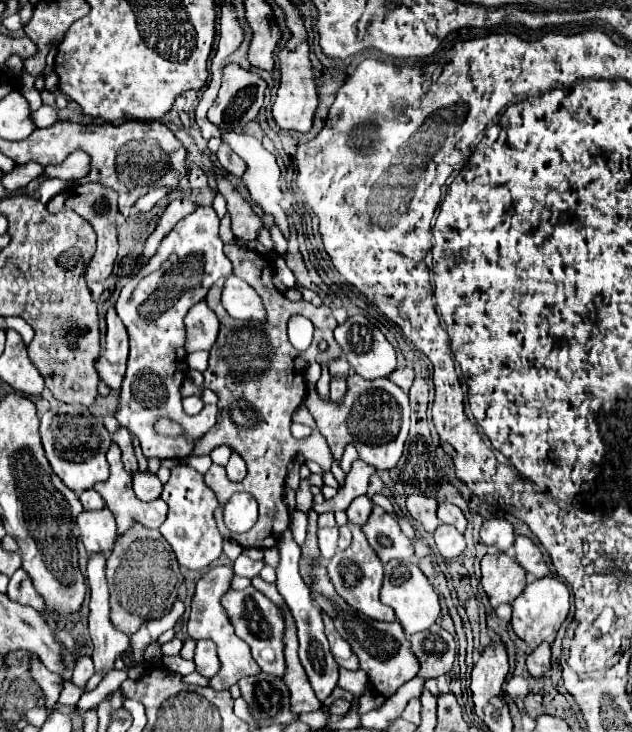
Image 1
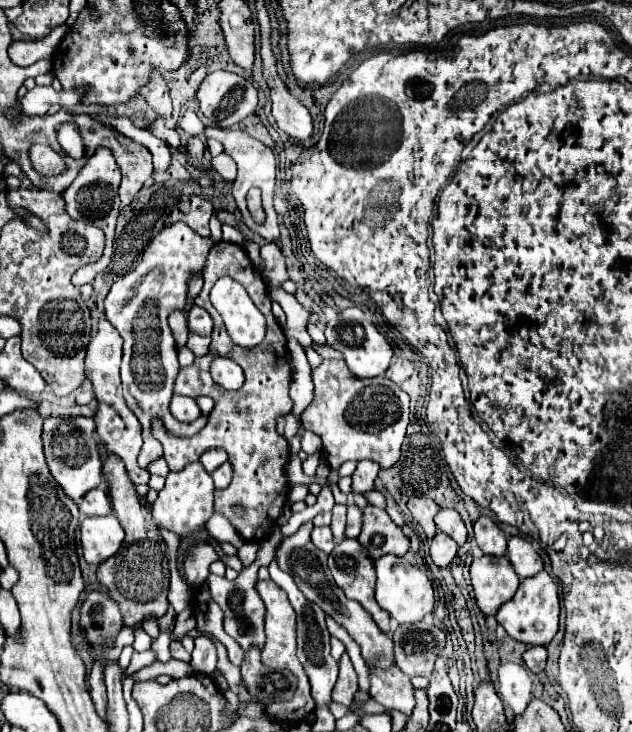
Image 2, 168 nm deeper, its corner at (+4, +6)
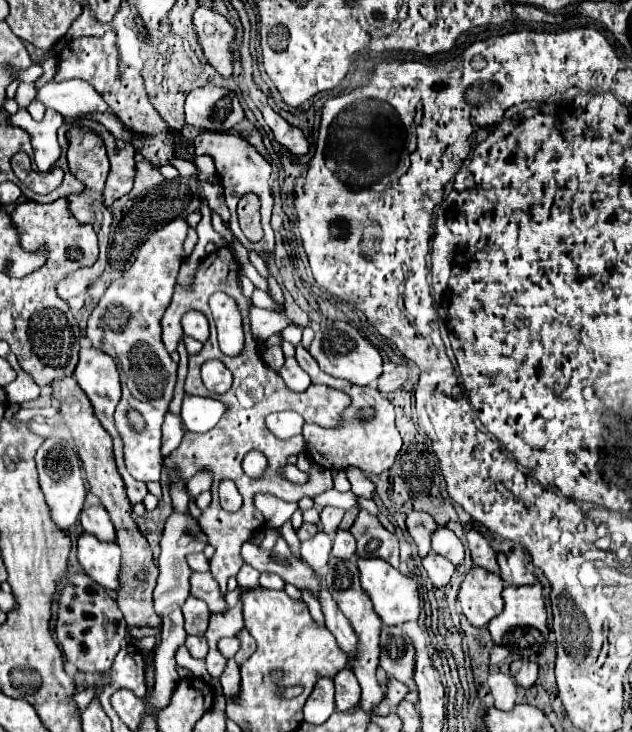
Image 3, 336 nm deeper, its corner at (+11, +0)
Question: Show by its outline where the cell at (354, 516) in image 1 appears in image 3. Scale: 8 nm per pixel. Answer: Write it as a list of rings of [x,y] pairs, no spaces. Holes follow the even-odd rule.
[[[338,529],[334,533],[334,543],[332,543],[332,555],[338,559],[352,559],[356,553],[356,539],[352,537],[350,531]]]

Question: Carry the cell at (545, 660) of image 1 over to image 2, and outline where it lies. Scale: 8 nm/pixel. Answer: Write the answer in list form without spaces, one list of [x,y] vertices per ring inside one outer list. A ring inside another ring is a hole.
[[[535,645],[535,647],[529,647],[525,653],[523,653],[523,661],[525,665],[533,671],[533,673],[541,673],[545,669],[545,661],[547,661],[547,649],[543,645]]]

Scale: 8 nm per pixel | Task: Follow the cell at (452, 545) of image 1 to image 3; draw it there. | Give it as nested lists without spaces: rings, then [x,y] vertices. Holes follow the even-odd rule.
[[[428,553],[428,557],[424,559],[424,569],[426,569],[432,585],[442,589],[450,583],[450,577],[456,567],[450,561],[444,561],[444,557],[436,557],[436,553]]]

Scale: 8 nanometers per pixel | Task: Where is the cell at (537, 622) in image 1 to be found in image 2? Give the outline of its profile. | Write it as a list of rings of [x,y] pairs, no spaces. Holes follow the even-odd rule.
[[[541,571],[539,575],[523,579],[513,599],[503,603],[497,611],[497,621],[515,641],[527,645],[547,645],[559,627],[559,591],[553,577],[547,571]]]

